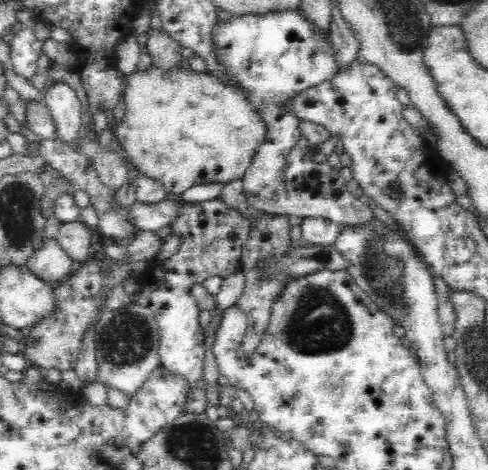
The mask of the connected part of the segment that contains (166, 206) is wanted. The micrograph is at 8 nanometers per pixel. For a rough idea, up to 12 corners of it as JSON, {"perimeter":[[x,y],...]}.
{"perimeter":[[168,196],[154,204],[131,204],[137,230],[170,226],[184,202]]}

